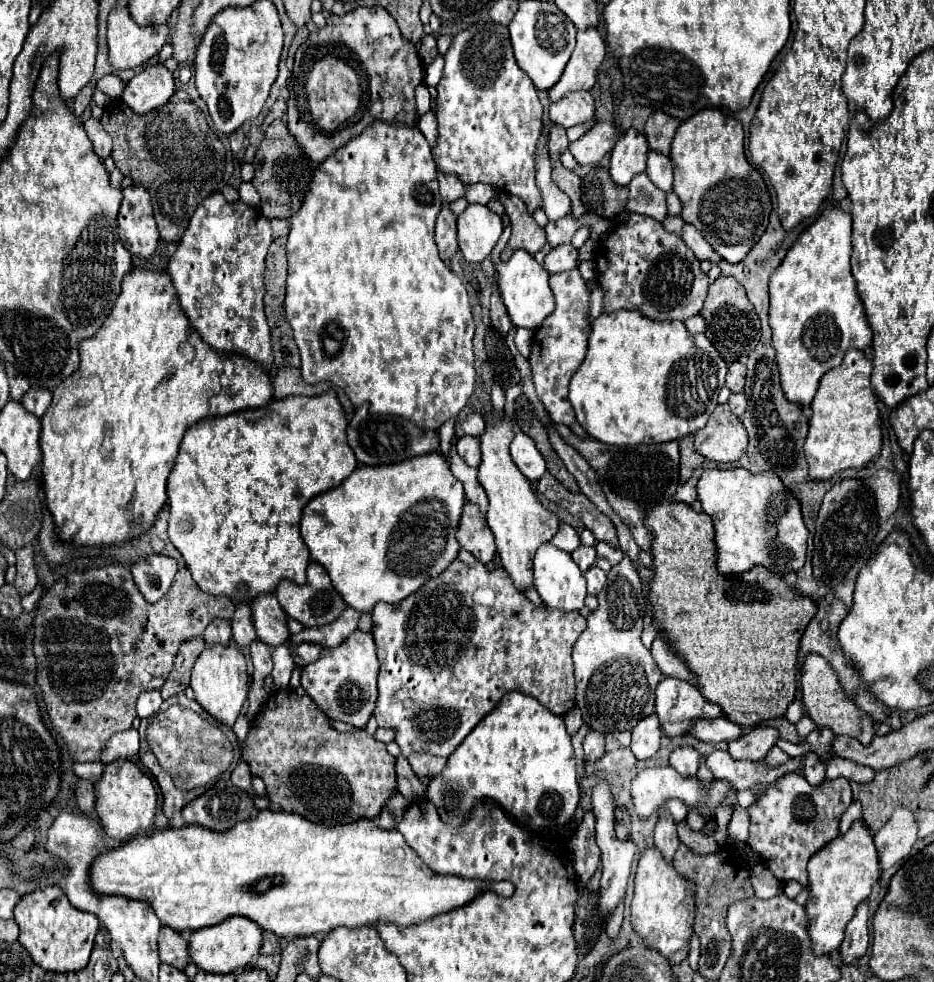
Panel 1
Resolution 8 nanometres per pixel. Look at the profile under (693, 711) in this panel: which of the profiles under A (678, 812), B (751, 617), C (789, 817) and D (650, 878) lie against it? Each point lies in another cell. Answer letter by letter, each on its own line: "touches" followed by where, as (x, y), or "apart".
A: apart
B: touches (708, 699)
C: apart
D: apart

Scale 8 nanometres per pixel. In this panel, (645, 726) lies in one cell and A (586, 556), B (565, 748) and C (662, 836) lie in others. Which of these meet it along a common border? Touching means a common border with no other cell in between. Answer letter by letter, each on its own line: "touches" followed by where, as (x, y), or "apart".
A: apart
B: apart
C: apart

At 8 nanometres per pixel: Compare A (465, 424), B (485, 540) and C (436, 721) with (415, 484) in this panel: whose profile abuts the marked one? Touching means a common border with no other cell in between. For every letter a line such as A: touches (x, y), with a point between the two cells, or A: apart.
A: apart
B: touches (457, 526)
C: touches (416, 590)

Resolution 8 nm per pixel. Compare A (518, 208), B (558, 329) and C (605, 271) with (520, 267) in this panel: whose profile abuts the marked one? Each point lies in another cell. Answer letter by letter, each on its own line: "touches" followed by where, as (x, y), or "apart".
A: touches (514, 251)
B: touches (554, 304)
C: apart

